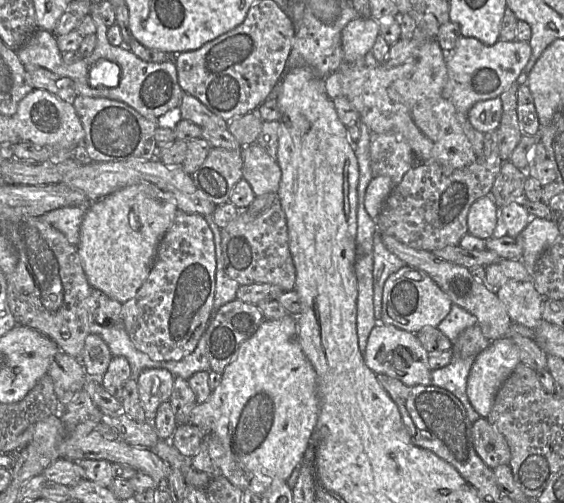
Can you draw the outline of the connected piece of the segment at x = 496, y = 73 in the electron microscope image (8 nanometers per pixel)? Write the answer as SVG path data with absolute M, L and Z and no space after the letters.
M463 36L453 50L446 52L448 80L443 90L443 97L454 105L457 118L477 157L484 151L484 134L477 131L470 123L469 111L480 101L500 97L517 81L529 62L531 53L532 49L528 42L499 40L496 44L488 46L475 38Z

